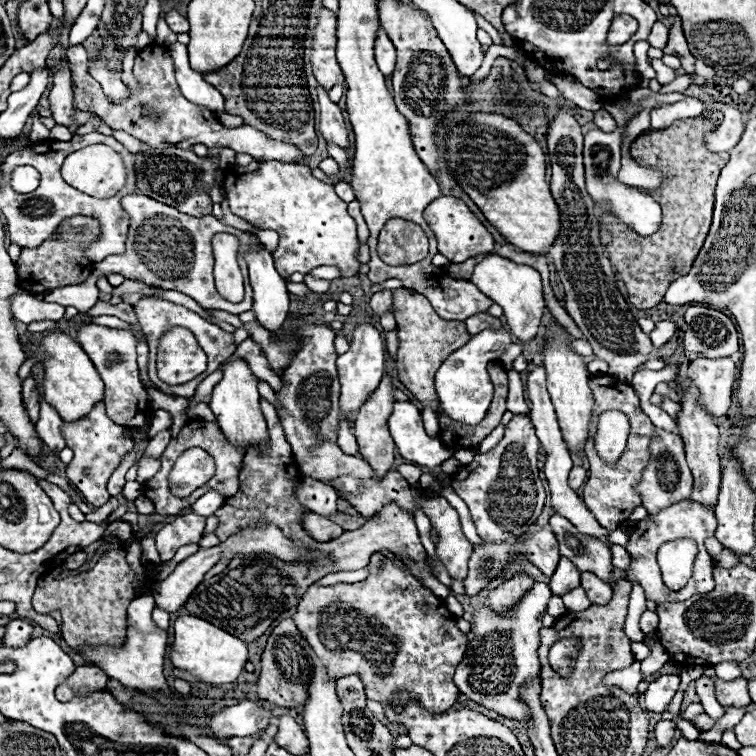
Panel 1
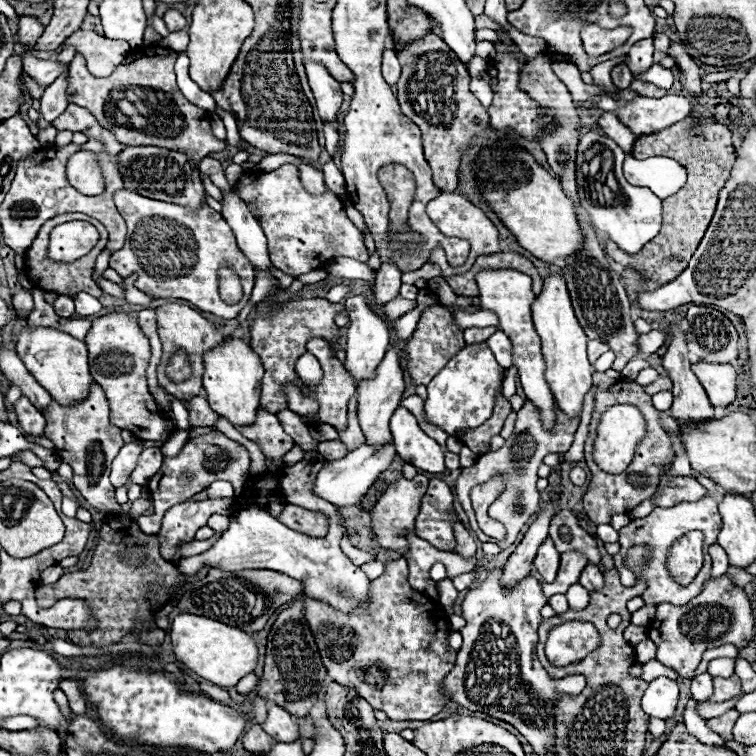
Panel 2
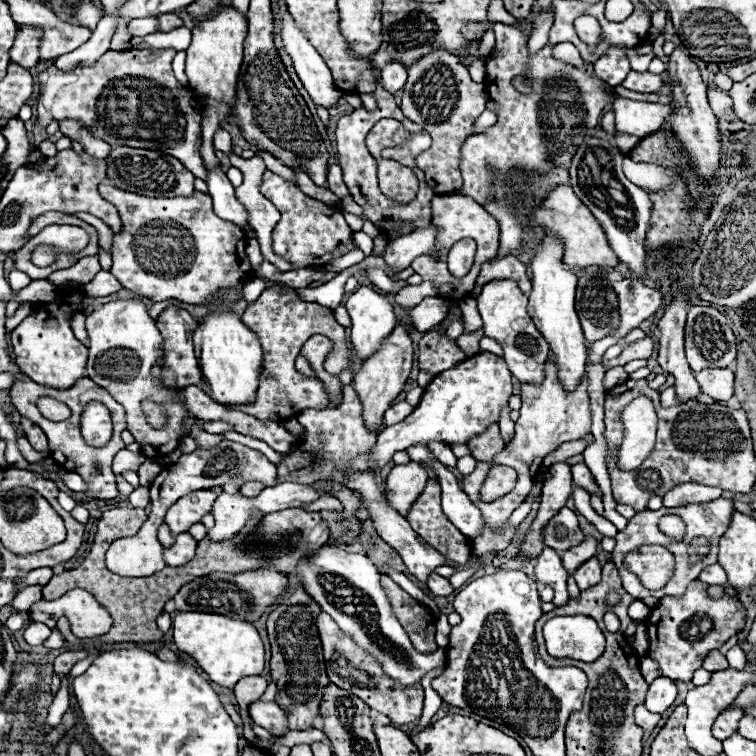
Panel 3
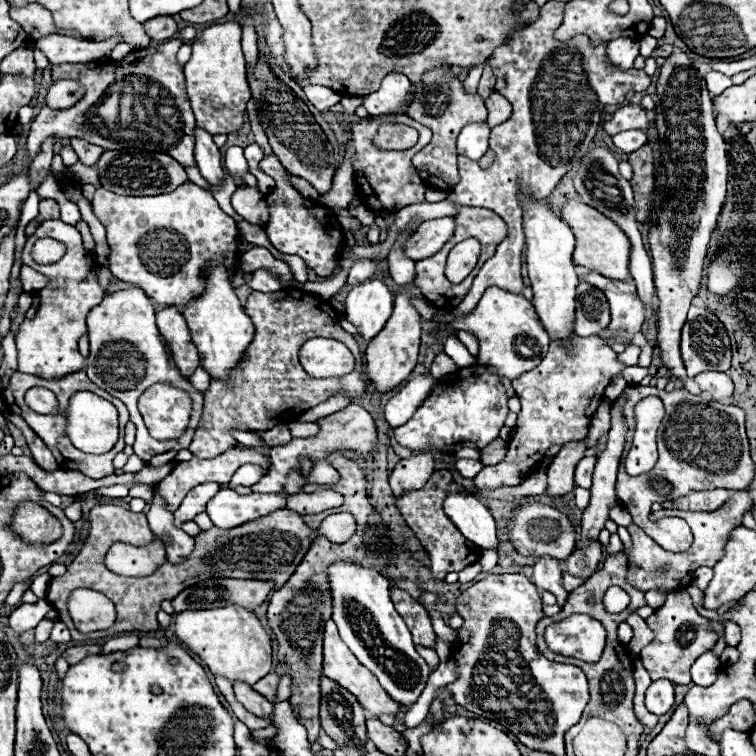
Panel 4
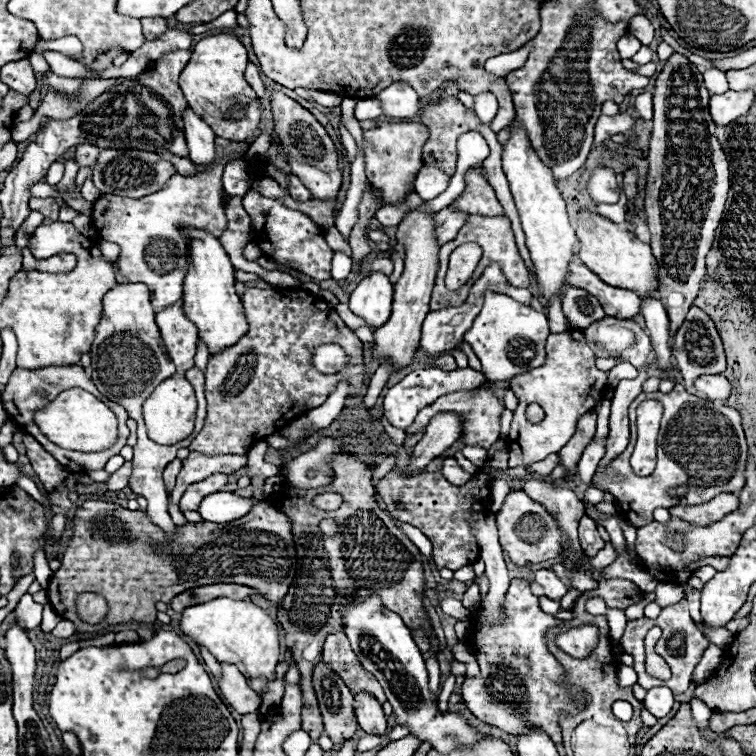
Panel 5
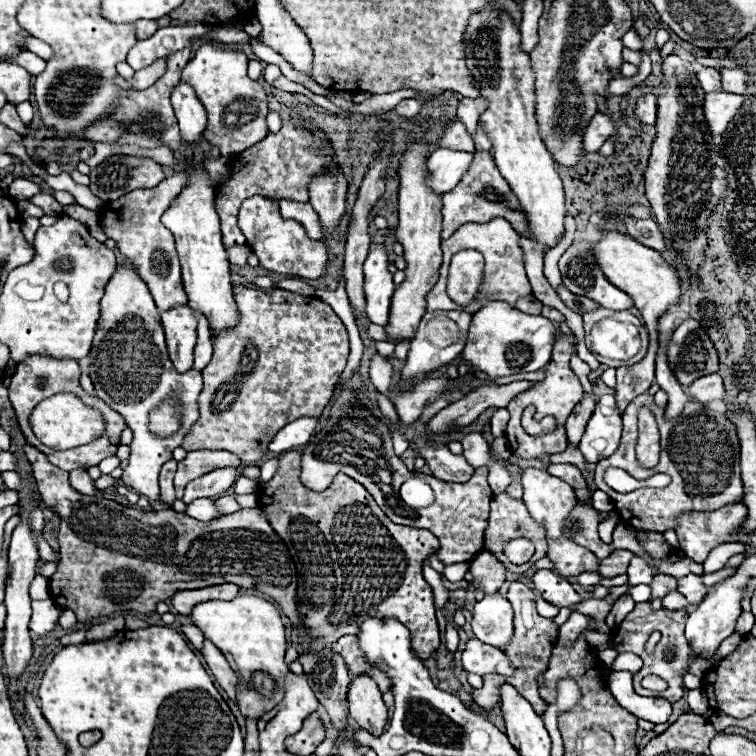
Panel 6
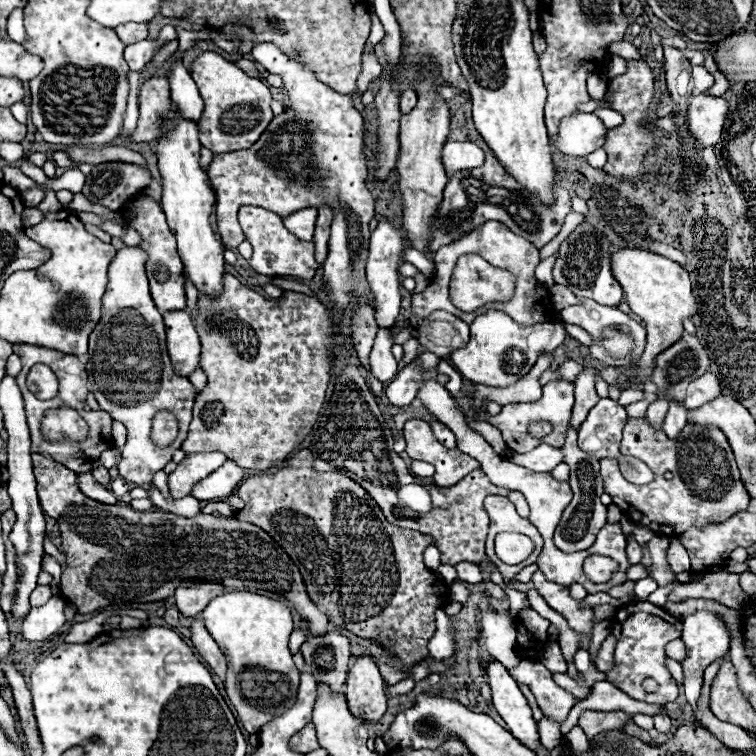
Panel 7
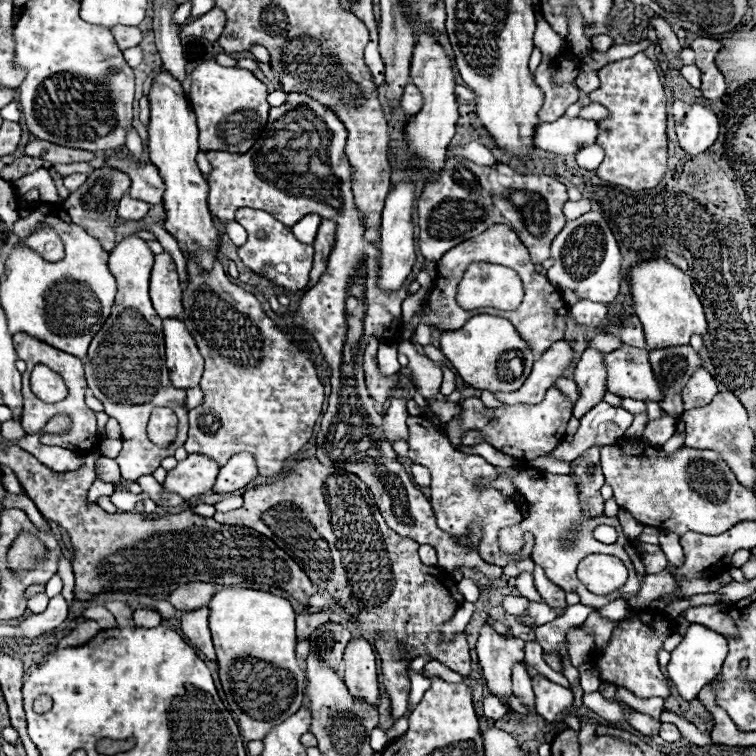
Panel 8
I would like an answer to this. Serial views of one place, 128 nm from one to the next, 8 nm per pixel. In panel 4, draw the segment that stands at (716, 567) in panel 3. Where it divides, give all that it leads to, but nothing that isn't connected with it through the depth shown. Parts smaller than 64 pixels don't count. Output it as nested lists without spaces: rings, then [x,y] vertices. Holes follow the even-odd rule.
[[[702,566],[702,568],[698,568],[698,570],[694,572],[694,584],[704,592],[704,588],[708,588],[712,576],[714,576],[714,570],[708,568],[708,566]]]

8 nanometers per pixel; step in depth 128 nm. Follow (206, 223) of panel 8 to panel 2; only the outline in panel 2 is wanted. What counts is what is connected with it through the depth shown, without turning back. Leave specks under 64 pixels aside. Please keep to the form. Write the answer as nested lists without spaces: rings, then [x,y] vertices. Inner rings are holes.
[[[230,336],[220,348],[206,352],[204,362],[206,362],[206,370],[202,382],[208,394],[208,402],[212,404],[212,410],[216,410],[234,426],[252,424],[260,408],[260,378],[264,374],[258,354],[242,340]]]

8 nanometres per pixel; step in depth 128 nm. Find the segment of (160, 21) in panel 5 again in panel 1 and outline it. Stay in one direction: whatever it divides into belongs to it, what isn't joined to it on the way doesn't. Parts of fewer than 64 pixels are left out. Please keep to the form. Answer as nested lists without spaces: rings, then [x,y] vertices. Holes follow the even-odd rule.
[[[170,10],[166,16],[166,22],[168,22],[168,26],[174,30],[174,32],[188,32],[188,20],[182,16],[182,14],[178,14],[176,10]]]

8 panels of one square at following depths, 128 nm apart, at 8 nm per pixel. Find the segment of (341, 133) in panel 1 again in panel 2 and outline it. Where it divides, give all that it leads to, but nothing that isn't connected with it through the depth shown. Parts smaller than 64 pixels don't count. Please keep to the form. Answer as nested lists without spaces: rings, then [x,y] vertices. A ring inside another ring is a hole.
[[[304,62],[306,64],[306,74],[318,104],[318,112],[320,118],[328,124],[332,124],[334,130],[338,130],[338,120],[336,114],[340,110],[342,104],[342,90],[340,90],[340,82],[336,82],[326,70],[324,66],[316,64],[316,62]]]

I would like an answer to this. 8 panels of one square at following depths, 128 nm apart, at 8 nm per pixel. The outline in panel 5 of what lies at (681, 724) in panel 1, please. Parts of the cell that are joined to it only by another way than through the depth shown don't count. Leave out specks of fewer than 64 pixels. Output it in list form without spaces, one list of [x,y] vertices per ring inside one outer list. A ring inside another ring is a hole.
[[[668,686],[650,688],[646,698],[644,698],[644,706],[656,718],[664,718],[672,710],[672,706],[674,706],[674,694],[670,692]]]

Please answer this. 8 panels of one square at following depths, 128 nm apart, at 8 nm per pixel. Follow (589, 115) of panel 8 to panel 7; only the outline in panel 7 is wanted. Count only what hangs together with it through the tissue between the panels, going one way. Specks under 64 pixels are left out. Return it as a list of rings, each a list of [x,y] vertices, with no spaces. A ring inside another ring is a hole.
[[[599,108],[594,111],[594,114],[598,116],[606,128],[614,128],[622,124],[623,117],[618,112],[609,108]]]

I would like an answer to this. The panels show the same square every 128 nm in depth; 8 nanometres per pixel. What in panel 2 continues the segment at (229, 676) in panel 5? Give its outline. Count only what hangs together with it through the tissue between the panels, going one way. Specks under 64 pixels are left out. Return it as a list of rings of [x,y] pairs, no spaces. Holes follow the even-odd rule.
[[[270,706],[268,710],[268,718],[262,726],[274,740],[278,742],[292,742],[292,740],[298,740],[300,734],[298,734],[298,726],[294,722],[294,718],[280,706]]]

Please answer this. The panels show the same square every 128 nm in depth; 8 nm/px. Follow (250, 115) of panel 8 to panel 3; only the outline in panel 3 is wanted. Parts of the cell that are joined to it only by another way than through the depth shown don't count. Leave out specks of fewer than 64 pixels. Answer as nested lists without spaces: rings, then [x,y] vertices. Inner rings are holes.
[[[222,6],[216,14],[212,14],[208,20],[200,20],[192,28],[192,44],[188,46],[186,54],[186,76],[190,80],[190,88],[204,94],[208,100],[204,104],[202,112],[202,132],[204,132],[204,146],[200,148],[200,155],[204,158],[206,168],[216,168],[220,161],[212,148],[212,136],[216,128],[220,128],[222,118],[230,114],[230,108],[236,98],[236,78],[242,64],[242,48],[248,34],[248,22],[242,12],[238,12],[232,6]]]

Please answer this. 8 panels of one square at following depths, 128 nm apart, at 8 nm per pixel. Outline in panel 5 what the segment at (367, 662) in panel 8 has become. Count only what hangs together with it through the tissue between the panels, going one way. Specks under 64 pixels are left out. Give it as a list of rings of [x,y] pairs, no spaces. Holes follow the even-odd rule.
[[[362,692],[362,694],[356,694],[354,698],[356,698],[356,702],[358,702],[356,718],[358,718],[360,728],[362,728],[366,734],[376,734],[376,736],[386,734],[384,710],[382,710],[382,706],[376,702],[376,698],[372,698],[372,696],[364,694],[364,692]]]

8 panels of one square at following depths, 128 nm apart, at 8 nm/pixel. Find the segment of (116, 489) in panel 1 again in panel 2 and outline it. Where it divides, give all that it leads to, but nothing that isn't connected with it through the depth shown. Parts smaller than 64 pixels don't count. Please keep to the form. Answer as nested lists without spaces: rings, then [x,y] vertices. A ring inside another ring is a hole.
[[[130,442],[130,444],[124,444],[124,448],[118,452],[118,456],[114,458],[112,462],[112,474],[110,474],[110,480],[116,488],[124,486],[130,478],[130,472],[136,468],[136,462],[138,462],[138,456],[142,452],[144,444],[142,442]]]

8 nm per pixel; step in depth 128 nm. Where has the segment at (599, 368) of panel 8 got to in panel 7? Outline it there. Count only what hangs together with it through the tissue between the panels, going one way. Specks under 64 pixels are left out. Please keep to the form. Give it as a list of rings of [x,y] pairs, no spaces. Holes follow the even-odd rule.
[[[586,366],[586,370],[576,378],[576,404],[574,404],[572,418],[570,418],[570,428],[574,430],[580,428],[590,408],[594,408],[596,400],[600,400],[600,396],[594,390],[594,376],[596,376],[596,368]]]

